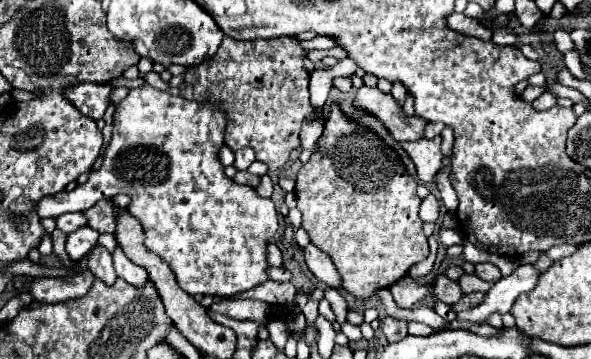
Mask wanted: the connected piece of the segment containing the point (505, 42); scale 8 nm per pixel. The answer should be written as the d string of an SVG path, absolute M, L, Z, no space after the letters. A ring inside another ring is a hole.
M502 28L494 30L492 41L502 46L515 46L517 44L517 37L509 28Z

